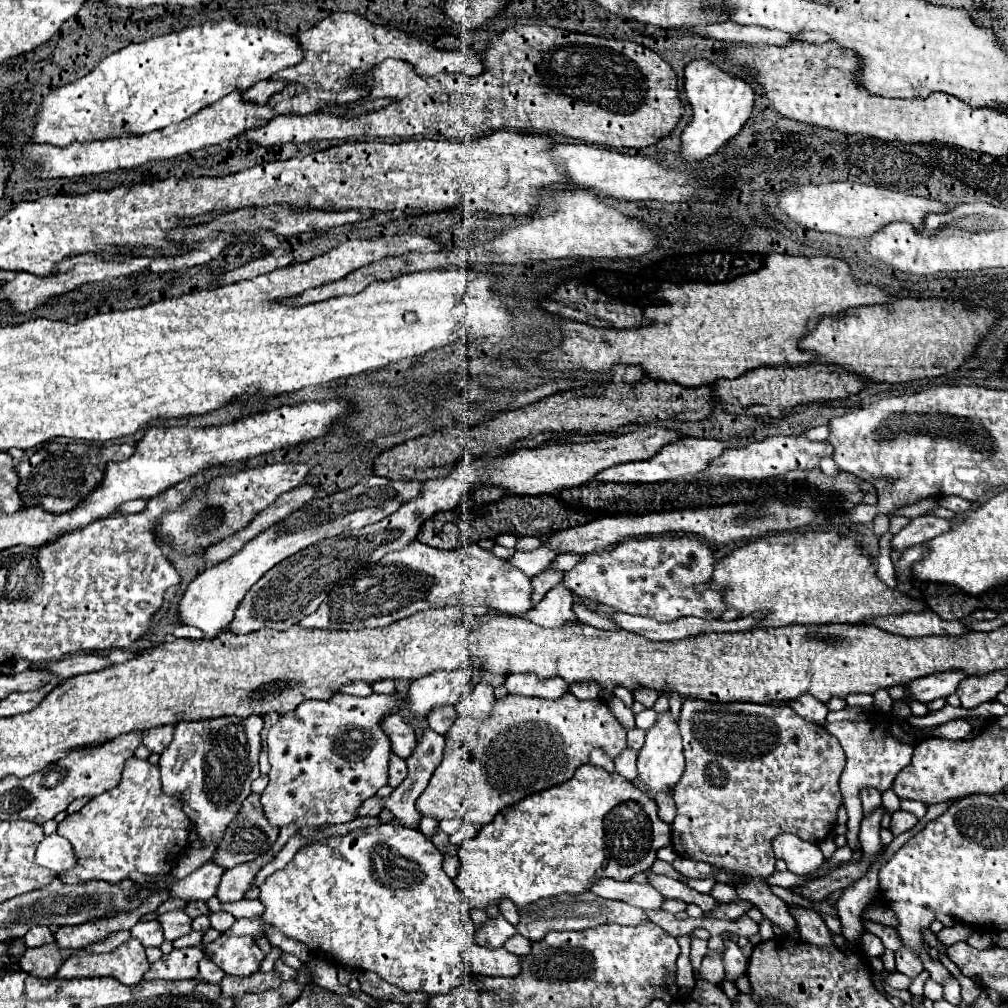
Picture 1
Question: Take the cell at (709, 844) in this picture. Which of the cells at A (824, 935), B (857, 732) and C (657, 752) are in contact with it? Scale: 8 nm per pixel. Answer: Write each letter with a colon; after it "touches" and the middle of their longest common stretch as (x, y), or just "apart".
A: touches (794, 917)
B: touches (845, 760)
C: touches (683, 756)

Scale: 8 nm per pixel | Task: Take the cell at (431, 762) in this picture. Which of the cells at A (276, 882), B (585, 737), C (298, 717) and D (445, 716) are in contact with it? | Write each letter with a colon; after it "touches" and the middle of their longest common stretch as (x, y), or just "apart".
A: touches (408, 827)
B: touches (430, 778)
C: touches (362, 802)
D: touches (436, 731)

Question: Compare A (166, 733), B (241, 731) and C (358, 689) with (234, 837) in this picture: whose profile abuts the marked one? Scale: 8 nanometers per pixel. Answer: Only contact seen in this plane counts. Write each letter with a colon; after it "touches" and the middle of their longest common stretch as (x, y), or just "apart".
A: apart
B: touches (235, 819)
C: apart

